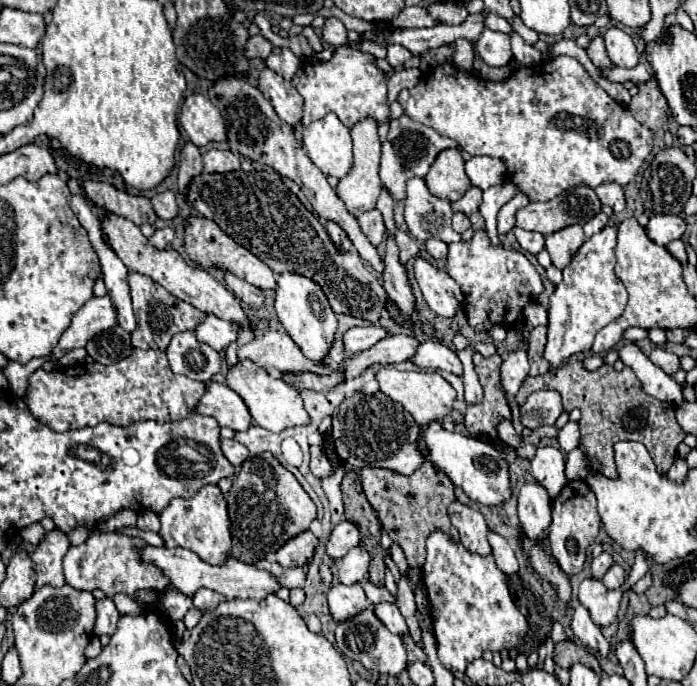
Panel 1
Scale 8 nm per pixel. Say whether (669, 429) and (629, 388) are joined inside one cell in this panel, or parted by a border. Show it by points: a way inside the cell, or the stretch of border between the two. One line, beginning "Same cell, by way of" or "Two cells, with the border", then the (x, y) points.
Same cell, by way of (652, 409)

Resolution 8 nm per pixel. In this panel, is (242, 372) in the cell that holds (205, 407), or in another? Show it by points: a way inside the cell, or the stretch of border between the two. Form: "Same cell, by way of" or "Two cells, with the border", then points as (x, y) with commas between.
Two cells, with the border (226, 383), (235, 393), (241, 396), (241, 399), (243, 399), (251, 412), (254, 424)

